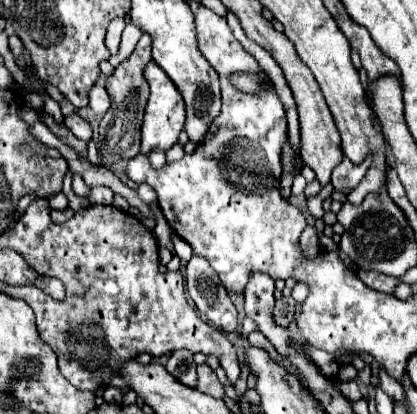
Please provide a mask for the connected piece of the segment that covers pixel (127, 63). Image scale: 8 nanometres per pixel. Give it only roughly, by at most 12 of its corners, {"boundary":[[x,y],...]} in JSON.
{"boundary":[[152,38],[132,56],[110,78],[112,106],[98,126],[108,166],[140,152],[150,92],[142,70]]}

